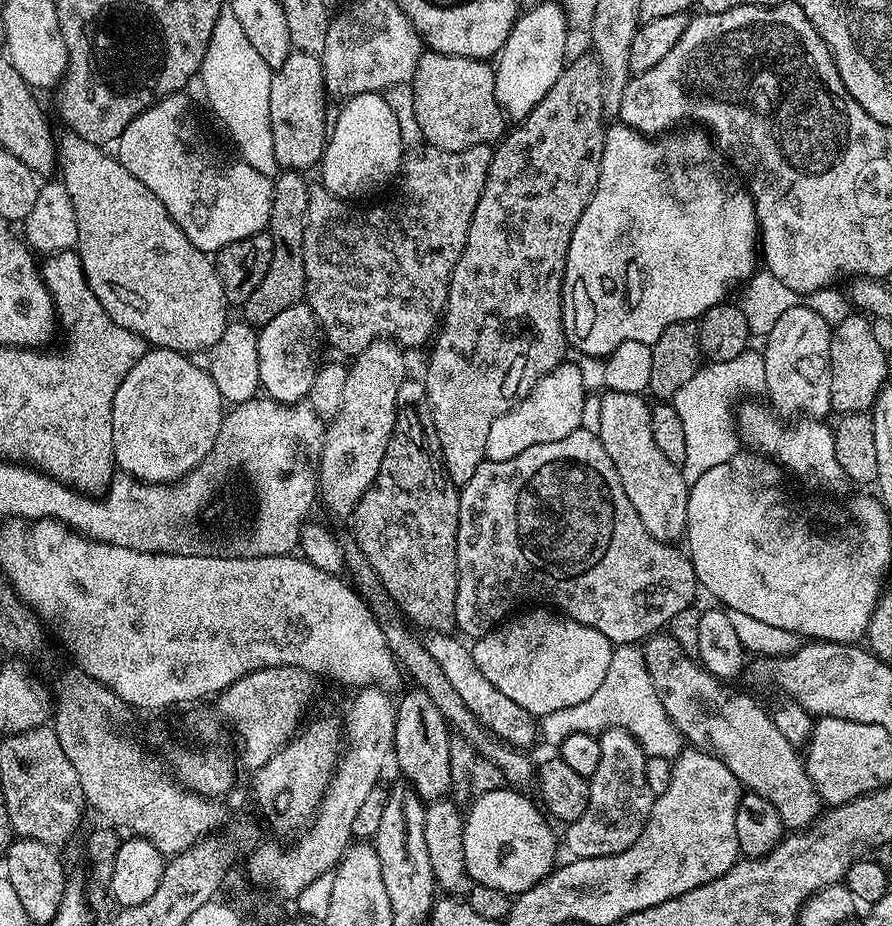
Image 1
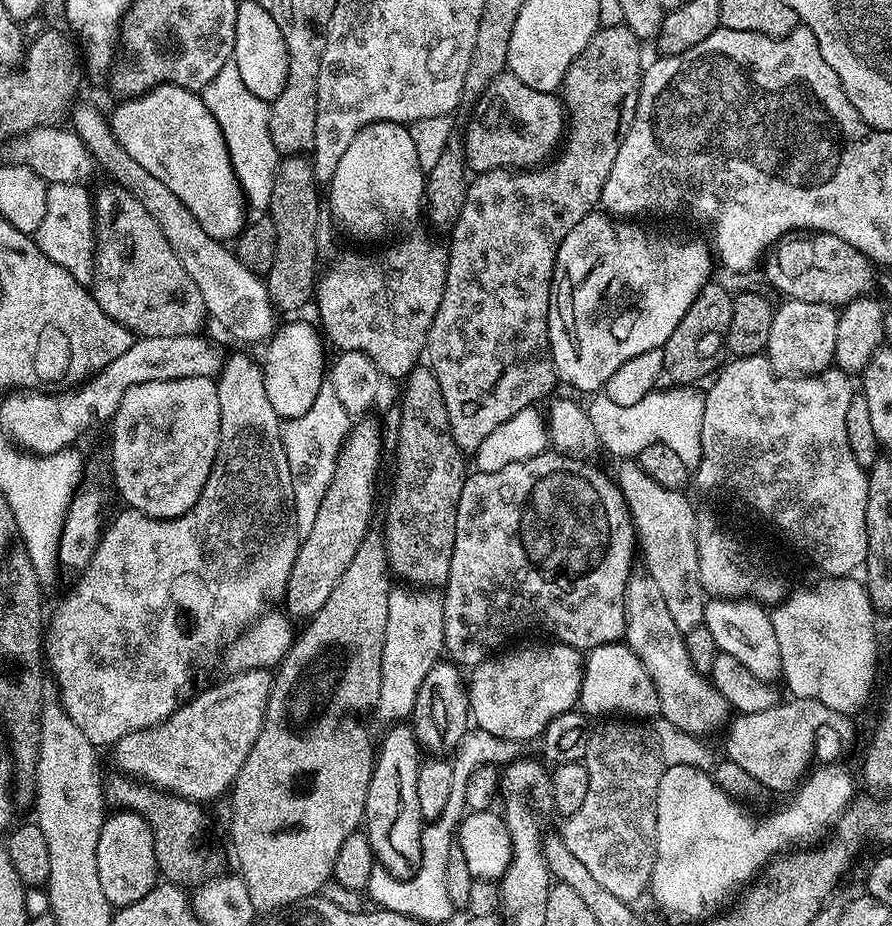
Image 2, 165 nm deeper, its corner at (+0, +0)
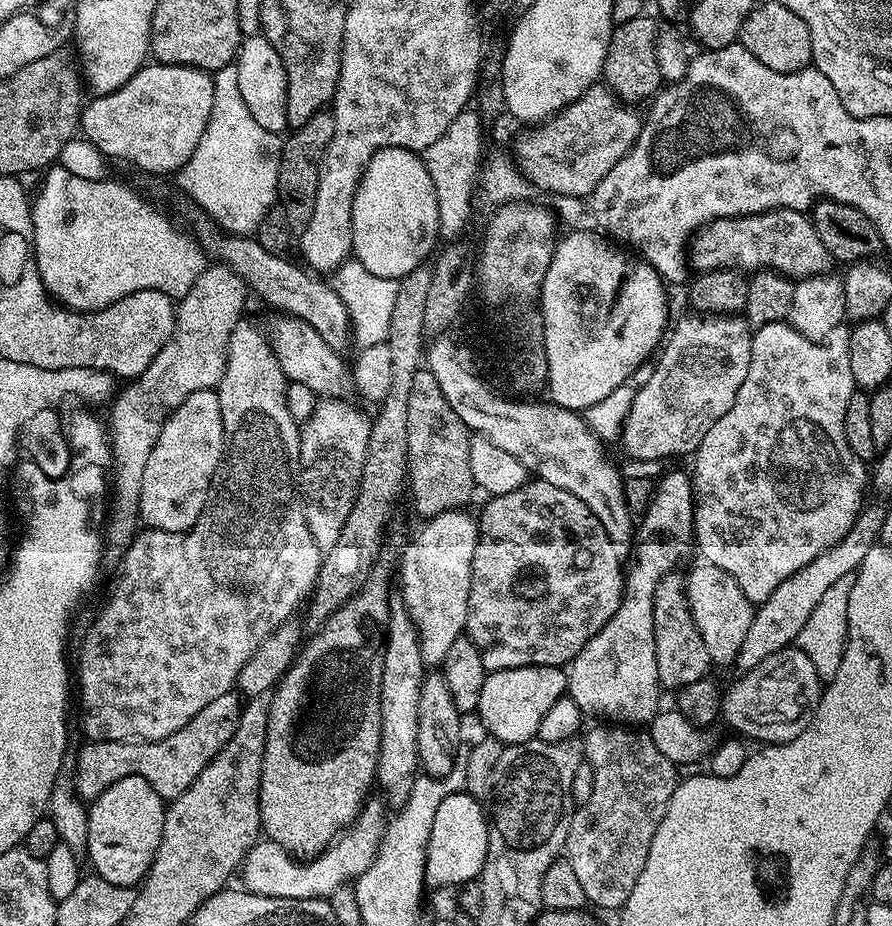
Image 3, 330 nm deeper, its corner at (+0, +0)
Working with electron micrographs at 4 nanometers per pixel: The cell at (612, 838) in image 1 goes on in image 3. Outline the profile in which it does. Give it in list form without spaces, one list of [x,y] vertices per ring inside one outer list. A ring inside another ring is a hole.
[[[628,726],[610,727],[614,728],[592,728],[588,737],[583,737],[584,758],[594,770],[594,794],[590,794],[590,802],[579,805],[573,811],[566,859],[570,866],[574,866],[574,874],[582,890],[586,890],[589,905],[619,910],[623,908],[626,898],[630,898],[638,882],[638,874],[642,874],[646,866],[650,842],[654,842],[654,834],[658,834],[658,826],[670,806],[670,798],[678,783],[678,768],[654,746],[647,731],[638,732],[642,730],[633,730]]]

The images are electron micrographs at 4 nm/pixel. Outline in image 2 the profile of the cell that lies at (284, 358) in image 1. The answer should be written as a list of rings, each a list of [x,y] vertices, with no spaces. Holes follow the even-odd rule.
[[[302,320],[286,325],[283,323],[265,345],[267,348],[261,368],[266,396],[282,420],[293,420],[306,414],[325,381],[324,342],[319,331],[313,328]]]

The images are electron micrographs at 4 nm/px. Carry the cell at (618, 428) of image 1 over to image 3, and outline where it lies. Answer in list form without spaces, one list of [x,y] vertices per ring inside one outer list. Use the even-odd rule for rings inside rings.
[[[673,570],[669,572],[668,575],[661,578],[661,580],[657,584],[657,590],[654,594],[654,604],[653,604],[653,616],[654,616],[654,646],[656,647],[657,652],[657,666],[658,666],[658,678],[660,679],[661,685],[665,689],[672,688],[671,690],[679,690],[685,688],[686,686],[690,686],[692,682],[698,682],[699,680],[705,679],[709,675],[708,668],[711,669],[713,667],[712,659],[710,658],[710,654],[706,650],[706,642],[702,642],[702,638],[698,634],[698,630],[694,626],[694,622],[692,621],[692,615],[690,614],[690,610],[688,609],[688,593],[686,591],[686,580],[683,575],[679,576],[679,571]]]

